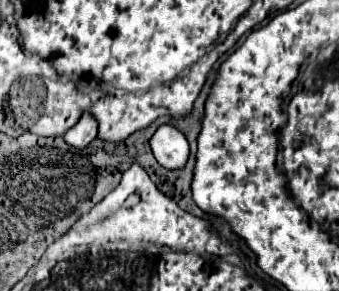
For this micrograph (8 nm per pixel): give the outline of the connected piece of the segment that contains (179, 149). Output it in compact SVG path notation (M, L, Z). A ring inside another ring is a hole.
M162 125L150 139L156 161L170 171L182 169L190 155L190 145L186 137L172 125Z

